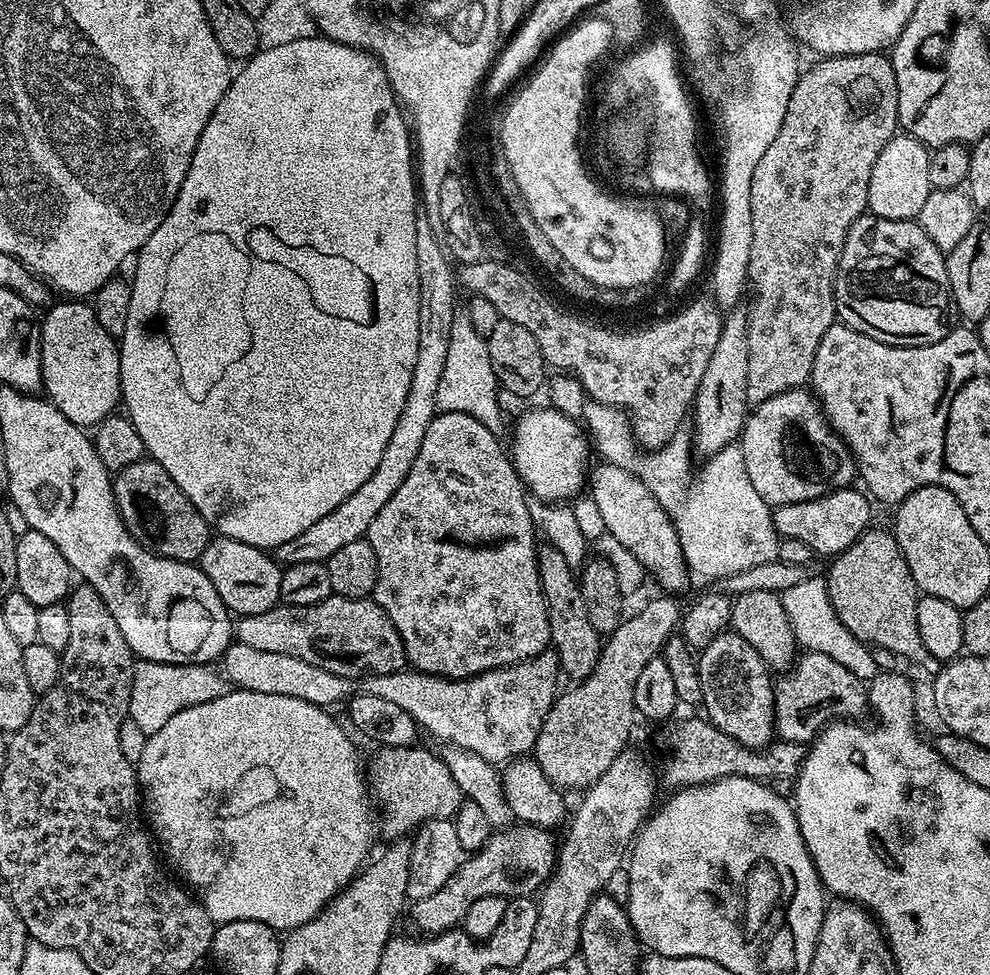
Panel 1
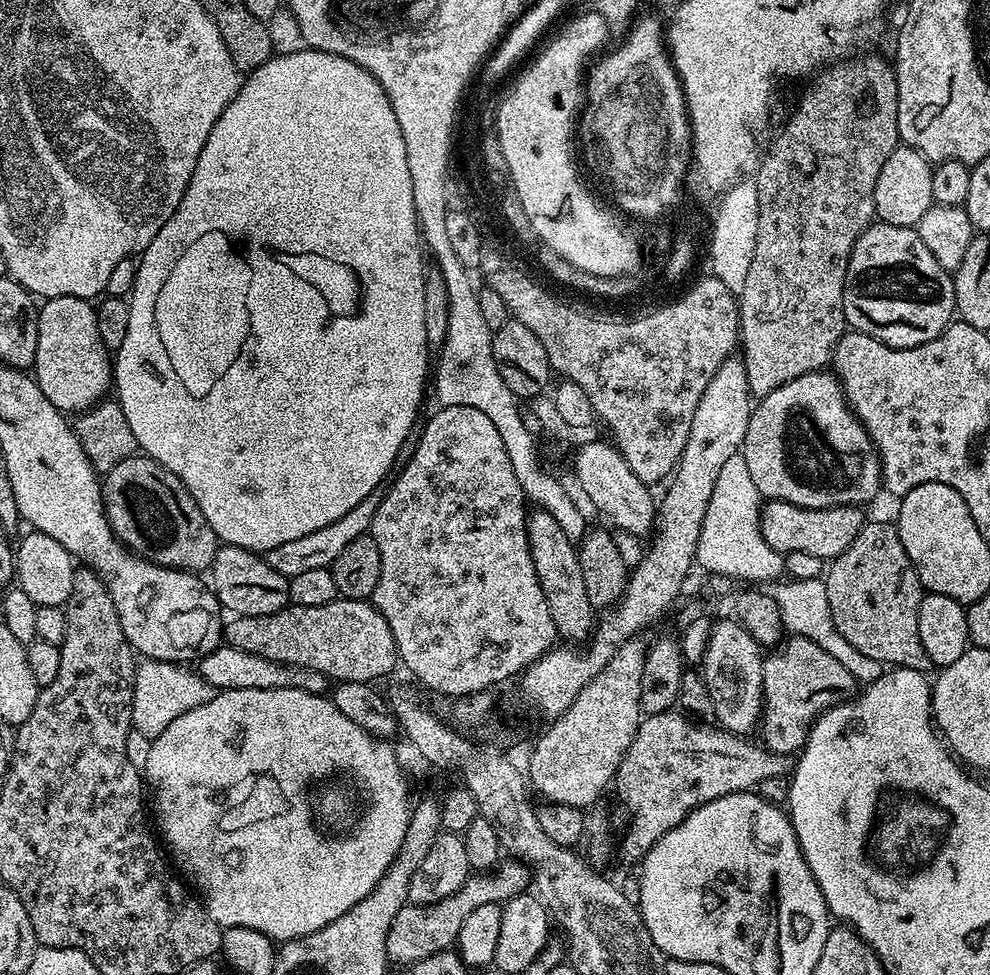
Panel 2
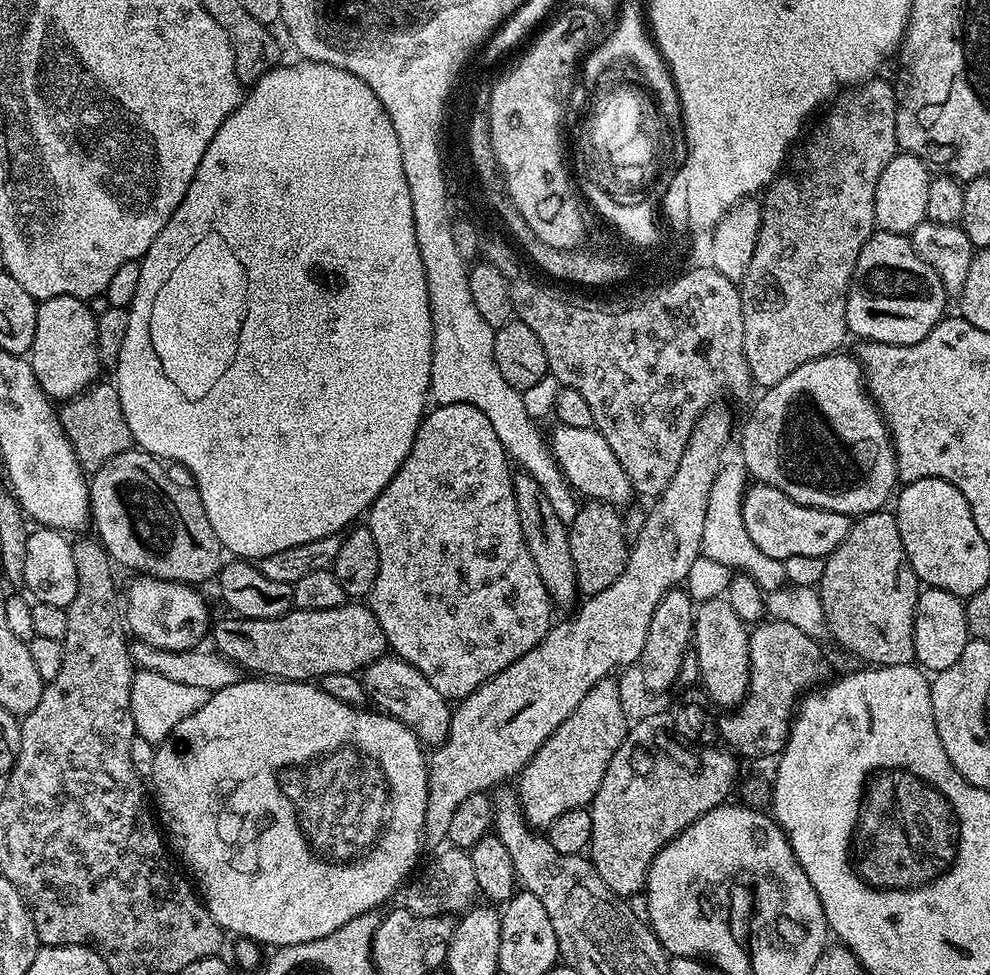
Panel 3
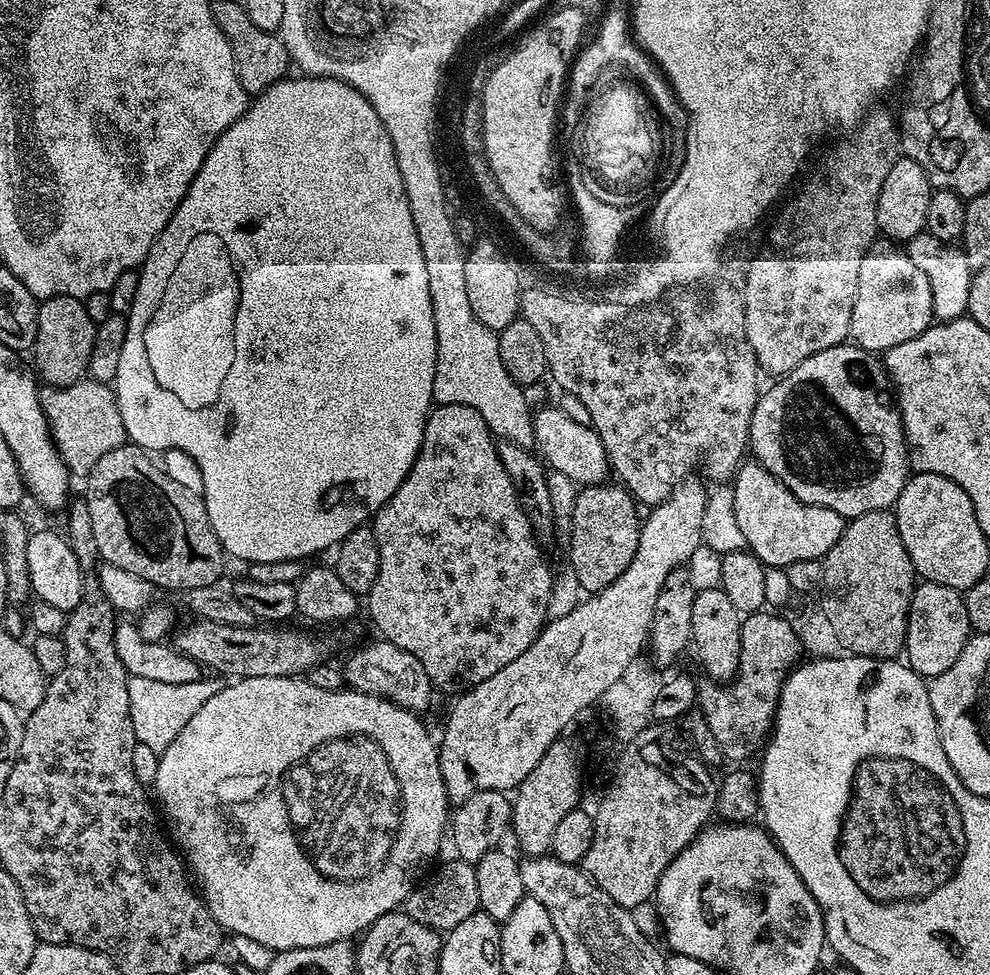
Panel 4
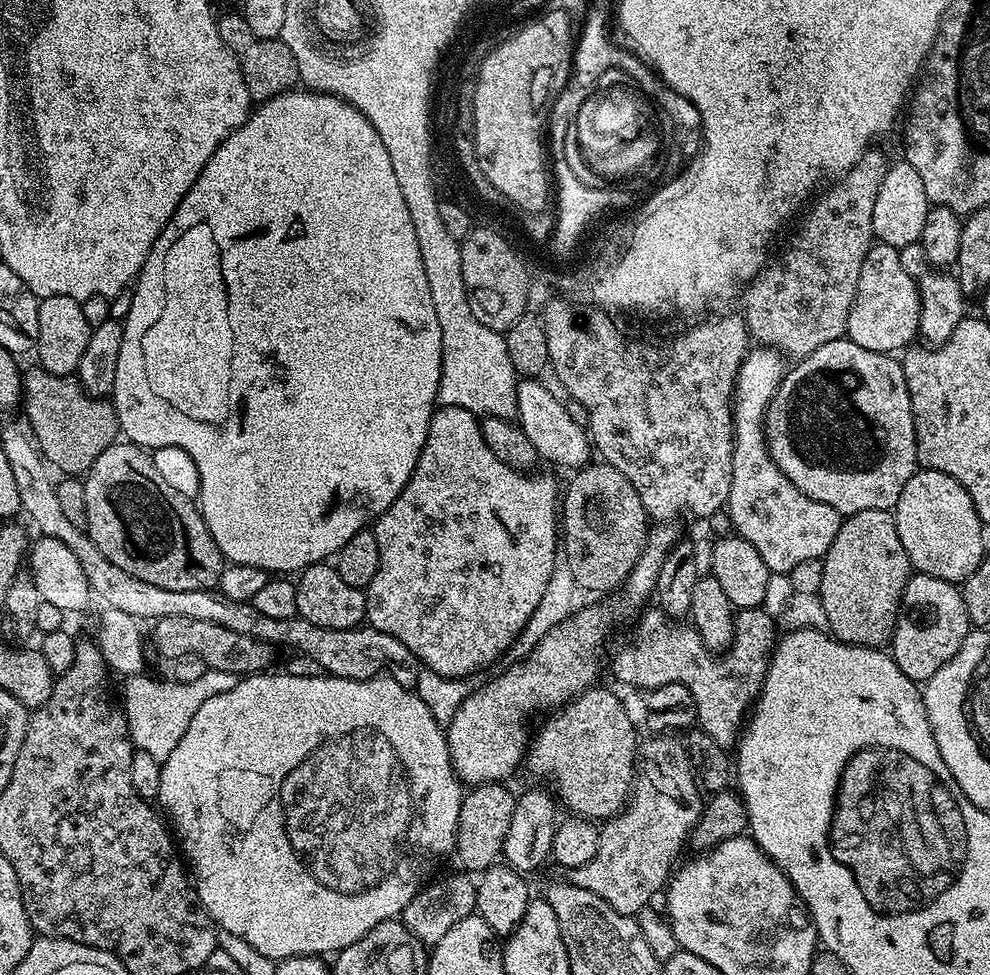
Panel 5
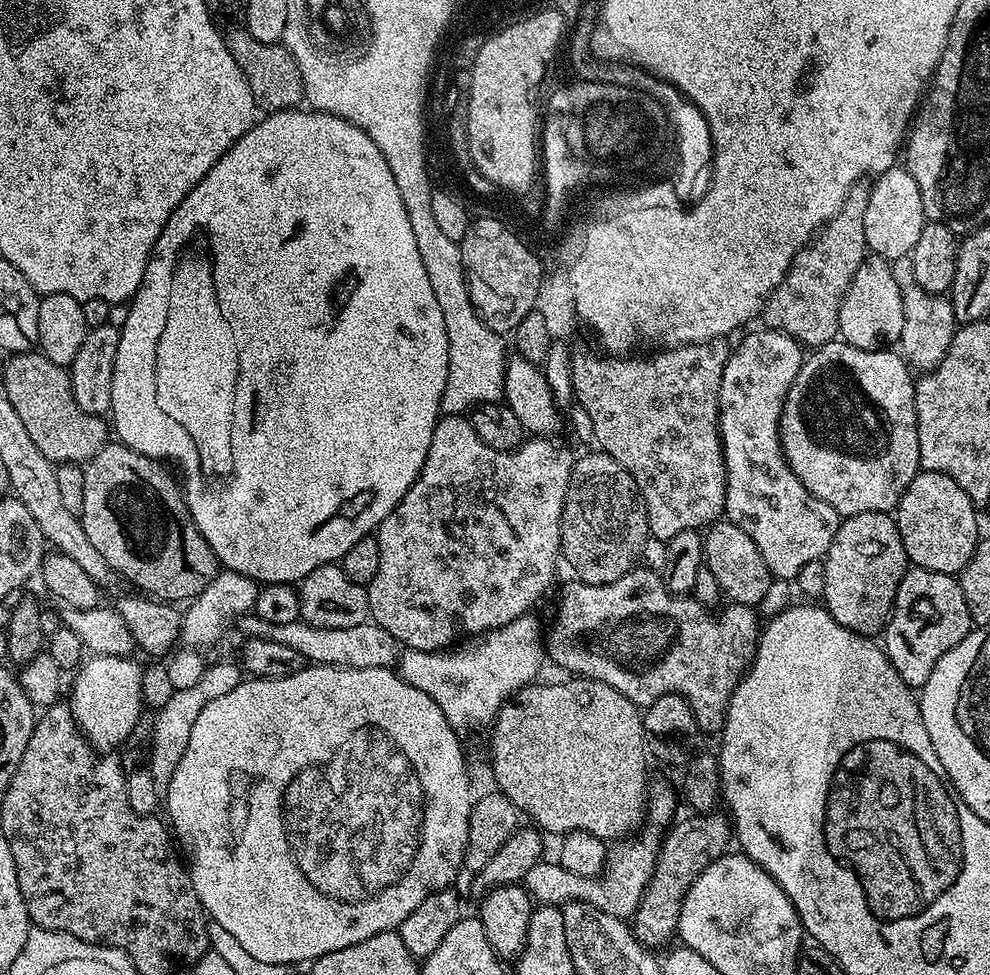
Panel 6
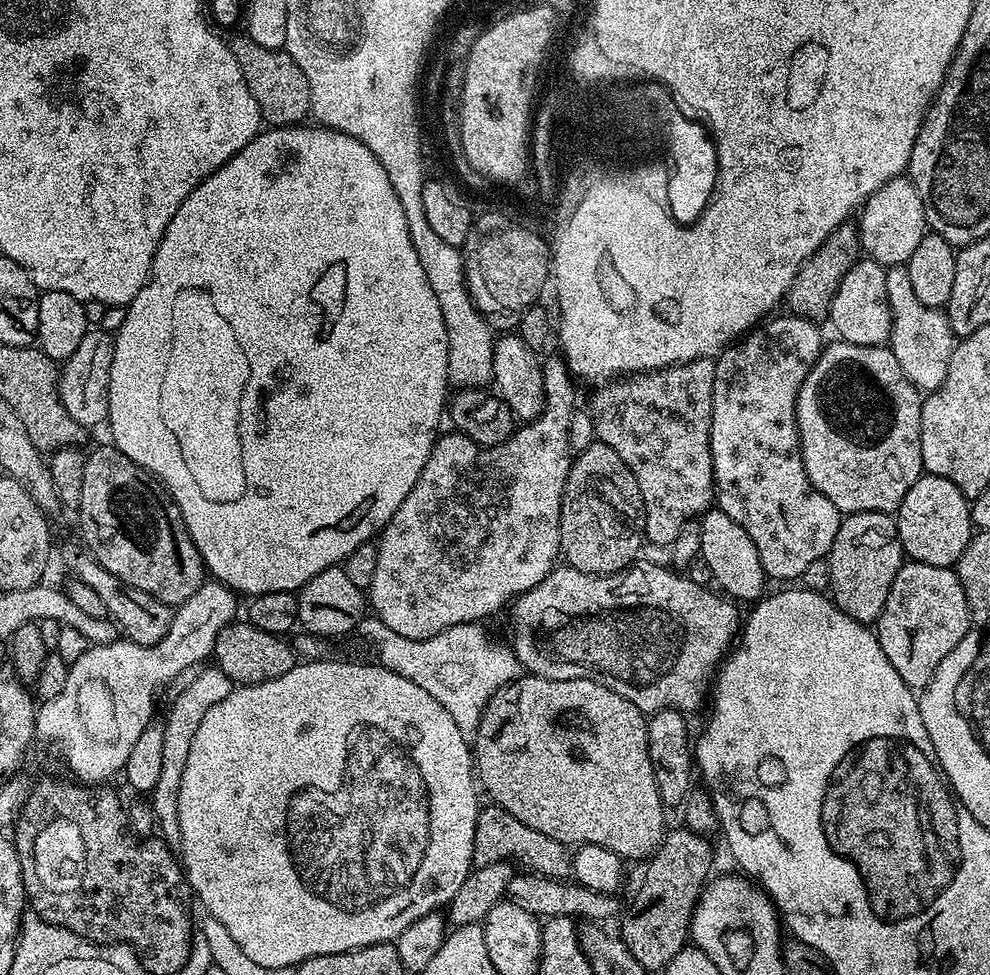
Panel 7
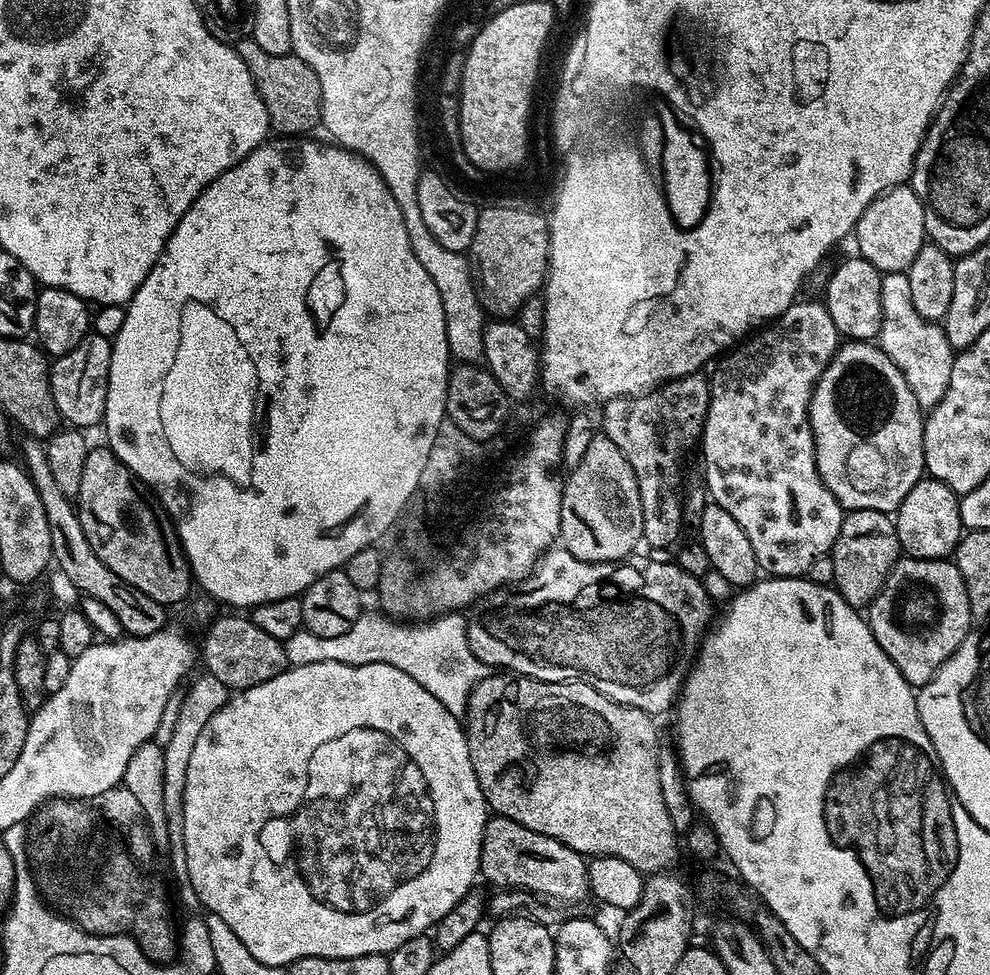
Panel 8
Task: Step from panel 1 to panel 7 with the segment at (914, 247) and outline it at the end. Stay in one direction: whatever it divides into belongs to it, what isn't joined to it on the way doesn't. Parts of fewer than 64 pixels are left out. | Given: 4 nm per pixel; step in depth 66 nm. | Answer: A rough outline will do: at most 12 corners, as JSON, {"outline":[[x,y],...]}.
{"outline":[[861,258],[832,299],[845,344],[884,346],[892,334],[886,268]]}

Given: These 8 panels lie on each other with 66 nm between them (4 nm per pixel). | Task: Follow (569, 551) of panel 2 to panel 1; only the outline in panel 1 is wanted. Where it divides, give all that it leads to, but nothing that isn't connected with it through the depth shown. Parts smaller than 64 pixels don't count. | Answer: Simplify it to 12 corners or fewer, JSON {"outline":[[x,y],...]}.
{"outline":[[536,553],[559,671],[585,680],[602,636],[590,624],[573,563]]}

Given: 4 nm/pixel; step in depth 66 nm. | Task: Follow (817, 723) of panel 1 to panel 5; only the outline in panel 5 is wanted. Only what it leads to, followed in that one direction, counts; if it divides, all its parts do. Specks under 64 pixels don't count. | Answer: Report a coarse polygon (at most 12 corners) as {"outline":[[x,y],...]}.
{"outline":[[649,607],[617,650],[632,690],[686,686],[699,731],[735,749],[778,643],[739,609],[723,655]]}

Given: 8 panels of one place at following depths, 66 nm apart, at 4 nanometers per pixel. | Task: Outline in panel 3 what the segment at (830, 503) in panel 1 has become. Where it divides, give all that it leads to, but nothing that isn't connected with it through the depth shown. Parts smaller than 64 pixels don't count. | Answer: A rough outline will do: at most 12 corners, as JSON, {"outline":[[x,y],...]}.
{"outline":[[753,483],[742,521],[778,560],[827,558],[853,526]]}

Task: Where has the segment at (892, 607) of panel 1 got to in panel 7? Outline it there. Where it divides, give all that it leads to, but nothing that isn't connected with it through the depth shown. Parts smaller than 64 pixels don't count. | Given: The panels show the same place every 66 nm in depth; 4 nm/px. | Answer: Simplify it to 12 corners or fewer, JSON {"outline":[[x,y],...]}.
{"outline":[[845,515],[830,598],[875,623],[904,563],[895,519]]}

